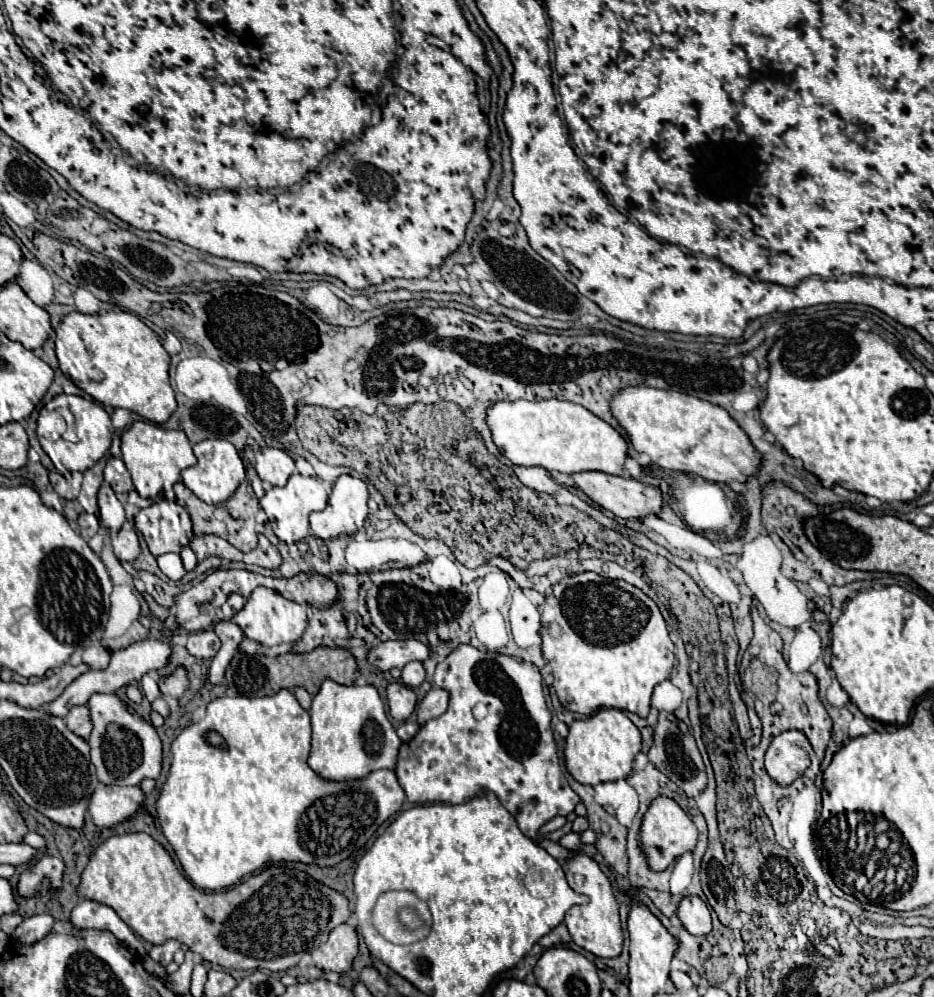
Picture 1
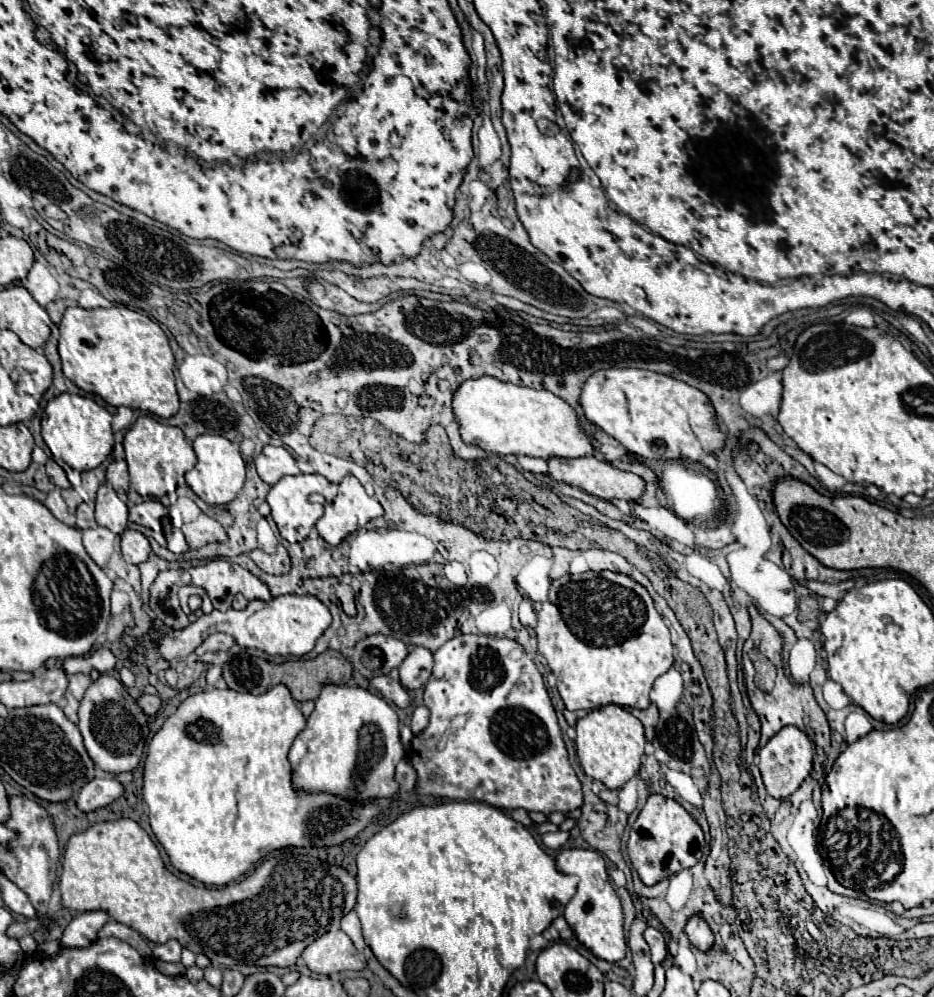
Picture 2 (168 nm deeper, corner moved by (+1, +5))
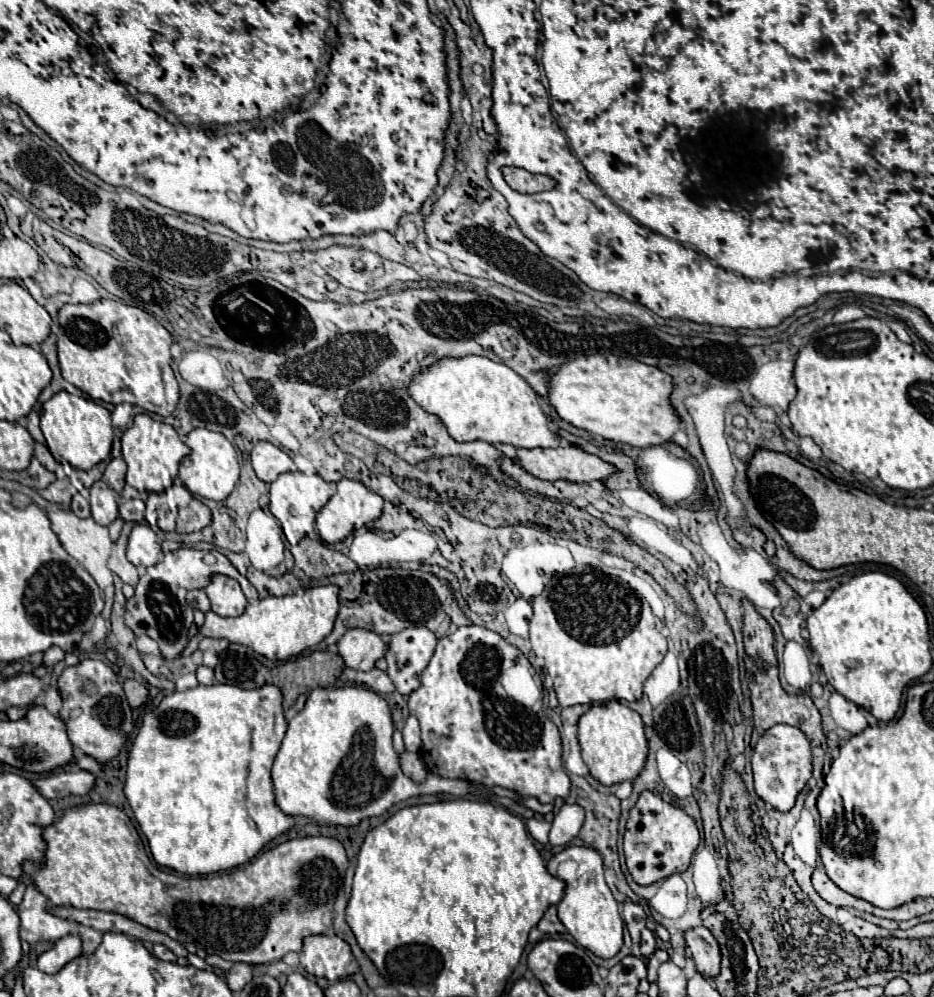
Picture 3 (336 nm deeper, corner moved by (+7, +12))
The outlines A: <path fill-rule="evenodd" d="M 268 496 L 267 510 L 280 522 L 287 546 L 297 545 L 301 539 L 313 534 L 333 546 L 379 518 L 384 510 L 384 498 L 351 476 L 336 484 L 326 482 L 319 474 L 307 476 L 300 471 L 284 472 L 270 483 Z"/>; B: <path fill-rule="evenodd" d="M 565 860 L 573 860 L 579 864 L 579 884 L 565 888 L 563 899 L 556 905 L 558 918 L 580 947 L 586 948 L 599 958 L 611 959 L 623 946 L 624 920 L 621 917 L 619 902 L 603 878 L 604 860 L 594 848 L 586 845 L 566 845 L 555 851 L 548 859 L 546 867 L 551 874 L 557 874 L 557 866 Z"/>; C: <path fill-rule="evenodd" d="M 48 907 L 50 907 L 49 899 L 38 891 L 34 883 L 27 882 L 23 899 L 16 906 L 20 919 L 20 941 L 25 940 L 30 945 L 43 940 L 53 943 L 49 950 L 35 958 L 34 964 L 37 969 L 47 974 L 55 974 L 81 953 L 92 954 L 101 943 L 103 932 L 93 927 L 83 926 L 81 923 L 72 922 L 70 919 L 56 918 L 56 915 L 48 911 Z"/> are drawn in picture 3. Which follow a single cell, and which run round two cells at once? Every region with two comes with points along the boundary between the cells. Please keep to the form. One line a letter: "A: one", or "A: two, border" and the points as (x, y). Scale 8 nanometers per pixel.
A: two, border (337, 484), (335, 491), (315, 514), (316, 533)
B: one
C: two, border (53, 943), (66, 933), (74, 933), (81, 940), (83, 952)

